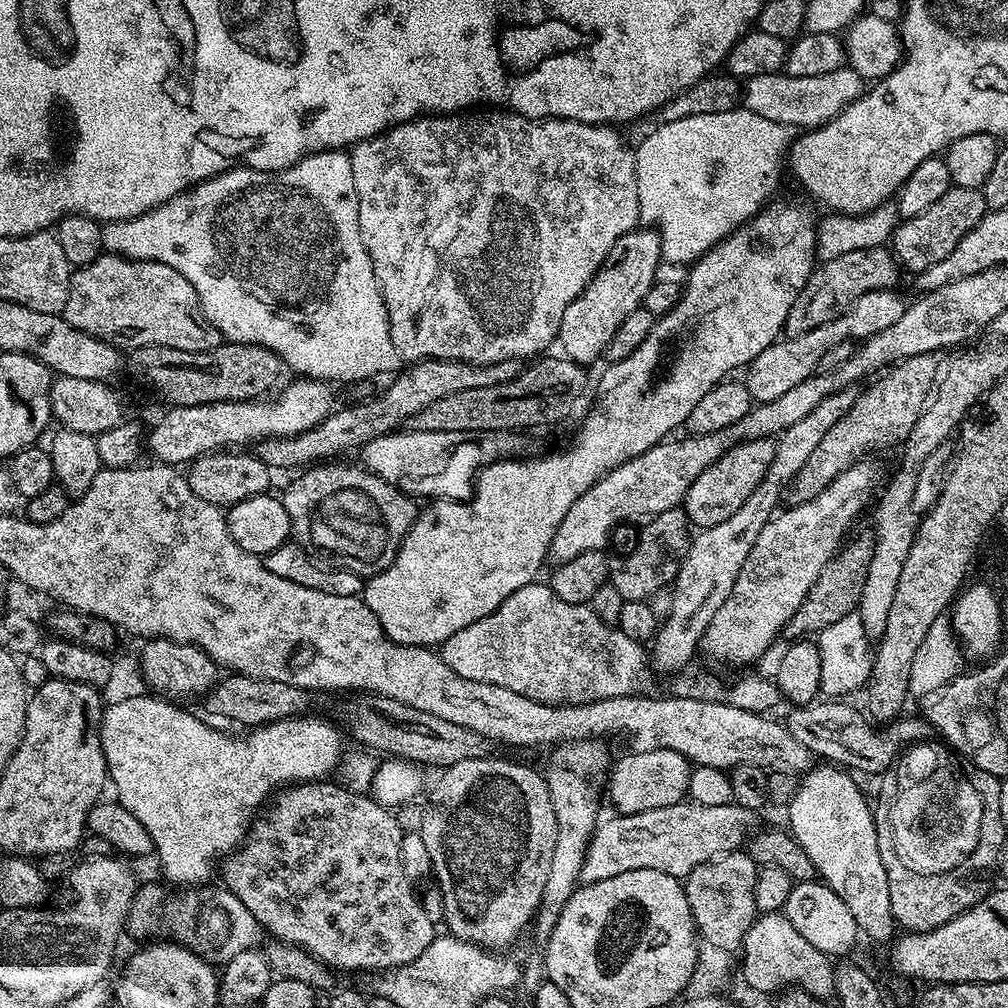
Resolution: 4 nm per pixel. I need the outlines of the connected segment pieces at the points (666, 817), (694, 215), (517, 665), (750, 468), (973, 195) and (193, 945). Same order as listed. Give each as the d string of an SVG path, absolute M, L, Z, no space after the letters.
M691 802L629 816L612 814L609 820L601 819L592 831L580 871L581 881L602 882L602 878L614 878L626 874L626 870L662 870L662 874L686 878L694 866L743 849L757 827L756 816L753 809L734 803L702 806Z
M743 106L724 113L696 114L678 118L678 122L657 123L655 127L634 148L640 224L651 226L660 235L660 254L667 263L669 260L672 264L688 266L731 232L737 232L744 223L753 220L777 195L776 187L780 175L786 172L786 157L794 136L787 125L762 118Z
M533 582L522 586L522 590L514 590L498 610L494 610L486 618L478 618L478 622L470 622L466 630L458 630L458 634L450 634L450 638L445 644L439 645L438 655L454 670L454 674L462 674L462 678L470 678L470 682L490 682L494 686L506 686L506 690L514 690L514 694L522 694L534 702L543 704L593 704L599 700L609 700L619 696L630 696L641 691L640 688L648 680L650 673L650 656L646 651L645 645L641 641L635 640L632 636L622 634L622 630L606 623L594 610L587 604L575 604L574 602L562 602L558 594L547 584Z
M771 439L767 440L745 440L742 444L735 444L730 451L724 452L718 462L706 466L698 478L686 490L684 503L682 505L684 513L688 515L689 525L697 529L718 526L718 522L726 522L736 513L742 502L754 494L754 488L766 474L770 462L774 458L775 443Z
M954 186L946 190L946 194L942 194L942 198L934 202L934 206L922 210L918 218L900 220L897 223L890 247L899 267L903 271L905 268L906 271L912 272L911 274L918 274L934 266L934 262L942 262L942 258L946 258L946 254L950 254L950 250L954 250L954 246L958 246L958 242L962 242L962 238L966 238L966 234L970 234L970 230L974 230L978 222L982 222L982 218L989 210L983 191L979 188Z
M141 883L137 887L136 897L128 911L127 935L137 936L140 942L149 938L171 938L213 966L228 964L230 958L259 945L260 934L262 936L261 924L227 888L188 886L177 891L180 892L177 896L167 896L164 893L165 885L160 884Z

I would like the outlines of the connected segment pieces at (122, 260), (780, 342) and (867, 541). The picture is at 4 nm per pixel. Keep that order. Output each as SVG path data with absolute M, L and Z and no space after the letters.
M102 254L94 262L90 262L85 268L76 268L72 274L70 282L70 294L66 298L66 306L62 313L66 322L70 322L70 326L74 326L78 330L82 330L86 334L90 334L99 340L107 340L117 346L125 346L124 344L132 344L133 349L145 348L146 346L170 346L174 350L190 350L191 352L205 352L206 350L214 350L222 342L222 337L218 329L211 324L206 318L206 314L202 310L202 306L198 302L198 294L194 290L194 286L190 282L186 282L186 278L182 278L182 274L178 274L178 270L174 270L174 266L166 266L162 262L150 262L149 260L128 260L125 256L114 256L111 254Z
M887 288L862 294L862 298L855 300L842 315L834 318L834 322L825 322L814 330L806 330L806 334L778 338L770 346L766 346L766 350L762 350L762 354L758 354L758 358L747 365L748 377L743 377L742 380L750 390L753 401L765 404L774 398L782 398L782 394L786 394L786 390L791 390L793 386L798 386L798 382L806 382L806 378L816 375L822 362L822 354L834 350L838 342L863 342L874 334L882 334L886 326L894 326L894 322L902 318L906 307L906 300L898 293L899 291Z
M871 531L858 533L856 540L849 539L826 566L826 570L818 574L818 582L810 586L810 594L806 594L802 606L798 606L798 610L784 627L783 635L788 636L789 641L819 634L826 626L834 626L834 622L859 609L862 586L866 586L866 574L870 571L873 539Z

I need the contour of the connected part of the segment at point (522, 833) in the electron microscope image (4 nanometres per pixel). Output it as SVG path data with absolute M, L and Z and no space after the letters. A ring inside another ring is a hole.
M470 758L470 762L458 762L458 766L450 766L443 769L439 773L440 781L436 784L436 789L429 794L428 800L424 804L425 817L422 826L418 831L418 838L424 843L424 848L428 851L428 856L432 859L432 868L436 871L436 880L440 883L440 896L444 899L444 920L448 923L447 931L458 937L460 940L465 940L471 944L477 944L479 948L487 948L489 950L508 950L512 943L519 938L524 932L524 927L533 923L534 917L540 906L542 898L542 890L546 890L546 878L550 878L550 862L554 862L554 842L558 838L558 818L554 818L554 802L550 802L550 790L548 789L547 779L543 775L540 776L532 768L527 768L524 764L515 764L512 760L496 760L497 758Z

